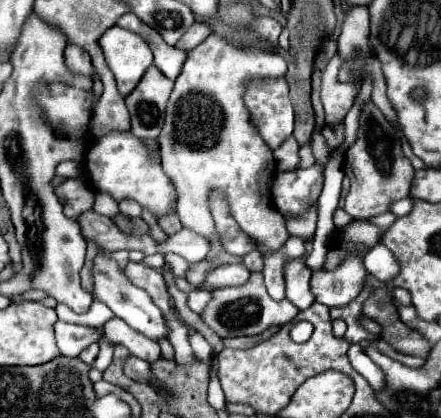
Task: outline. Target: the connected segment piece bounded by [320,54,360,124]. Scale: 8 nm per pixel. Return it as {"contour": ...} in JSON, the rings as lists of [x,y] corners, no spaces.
{"contour":[[[336,54],[324,74],[322,74],[322,92],[320,92],[320,98],[322,98],[322,104],[324,104],[324,110],[326,110],[326,122],[328,124],[340,124],[346,116],[346,112],[352,108],[354,100],[356,100],[356,94],[360,90],[360,82],[356,78],[352,78],[350,82],[346,84],[340,84],[338,82],[338,70],[342,66],[342,58]]]}

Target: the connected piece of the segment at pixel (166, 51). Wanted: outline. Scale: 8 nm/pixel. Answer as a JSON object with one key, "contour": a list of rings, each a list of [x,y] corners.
{"contour":[[[122,14],[116,24],[140,34],[154,52],[154,66],[170,80],[178,78],[178,74],[182,70],[182,62],[186,60],[184,50],[168,46],[158,32],[154,32],[150,26],[146,26],[142,20],[138,20],[134,14]]]}

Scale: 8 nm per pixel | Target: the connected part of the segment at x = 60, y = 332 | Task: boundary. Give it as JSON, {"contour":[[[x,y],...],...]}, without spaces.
{"contour":[[[62,320],[56,322],[56,344],[66,358],[76,358],[86,346],[100,340],[100,330],[80,324],[66,324]]]}

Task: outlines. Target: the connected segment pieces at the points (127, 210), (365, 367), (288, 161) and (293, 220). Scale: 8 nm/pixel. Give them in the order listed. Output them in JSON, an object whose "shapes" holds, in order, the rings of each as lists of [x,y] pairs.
{"shapes":[[[[122,200],[119,203],[119,210],[129,218],[135,219],[141,217],[142,207],[133,200]]],[[[352,344],[352,346],[350,346],[348,358],[350,358],[352,368],[354,368],[358,374],[362,374],[374,390],[380,390],[380,388],[382,388],[382,382],[384,382],[382,370],[378,370],[378,366],[366,356],[366,352],[364,352],[358,344]]],[[[290,136],[276,152],[274,152],[274,158],[278,162],[278,168],[280,170],[294,170],[298,166],[298,142]]],[[[312,204],[304,214],[302,218],[300,216],[284,216],[286,220],[286,228],[290,230],[290,234],[294,236],[310,236],[314,234],[316,230],[316,216],[318,216],[318,204]]]]}

